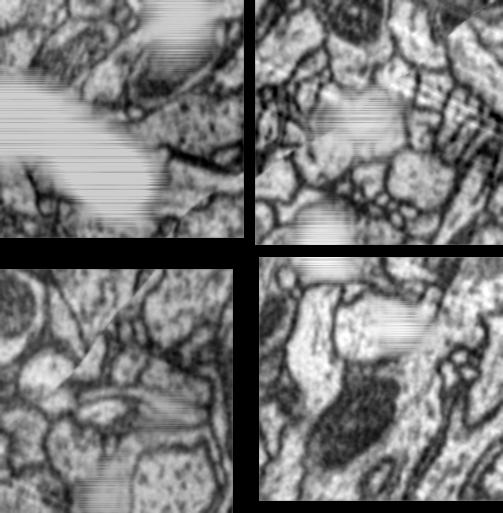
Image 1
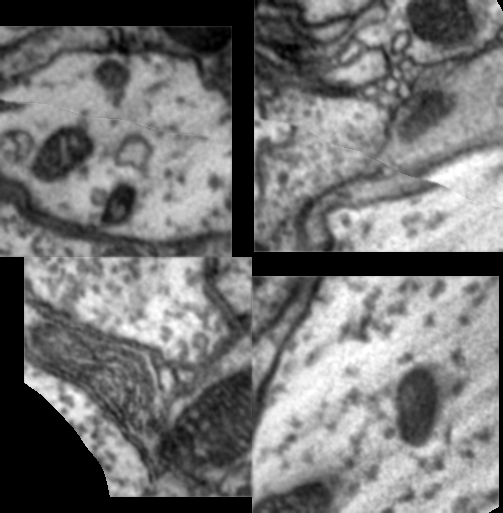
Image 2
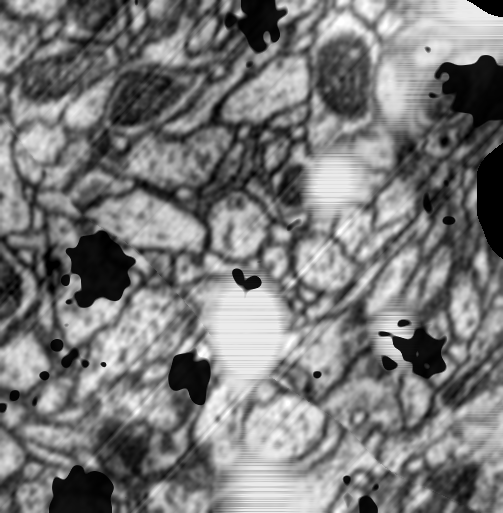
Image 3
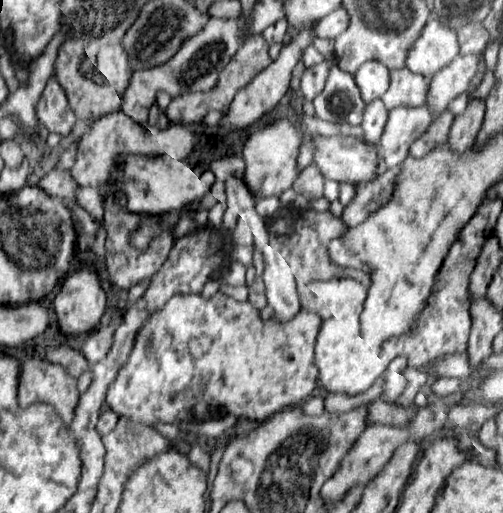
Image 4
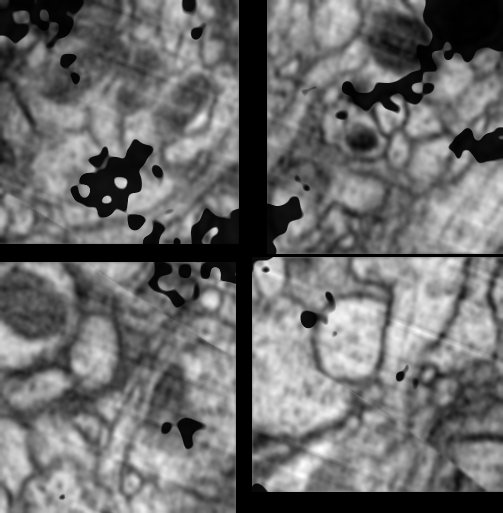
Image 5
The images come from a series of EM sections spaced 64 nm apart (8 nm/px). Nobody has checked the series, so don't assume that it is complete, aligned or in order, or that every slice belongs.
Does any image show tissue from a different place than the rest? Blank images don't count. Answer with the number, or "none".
2

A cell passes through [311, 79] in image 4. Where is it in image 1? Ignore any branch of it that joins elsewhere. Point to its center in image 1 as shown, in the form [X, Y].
[308, 96]

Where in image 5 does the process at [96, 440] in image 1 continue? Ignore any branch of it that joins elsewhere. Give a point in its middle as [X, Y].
[53, 438]

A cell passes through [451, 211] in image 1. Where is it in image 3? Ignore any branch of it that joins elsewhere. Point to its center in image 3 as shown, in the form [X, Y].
[395, 276]

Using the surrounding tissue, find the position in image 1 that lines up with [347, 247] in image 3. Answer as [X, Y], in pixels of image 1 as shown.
[429, 153]

